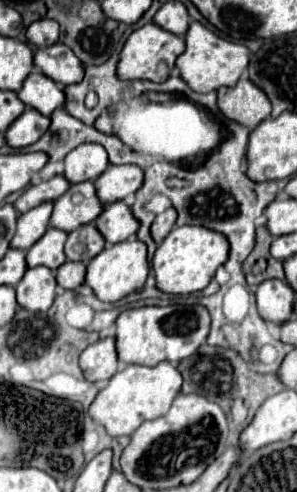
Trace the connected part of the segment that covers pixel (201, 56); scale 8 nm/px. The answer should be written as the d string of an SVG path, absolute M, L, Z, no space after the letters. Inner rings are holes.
M192 22L186 32L186 52L178 56L180 76L194 92L212 92L220 86L234 86L250 62L250 50L240 42L216 36L200 22Z

